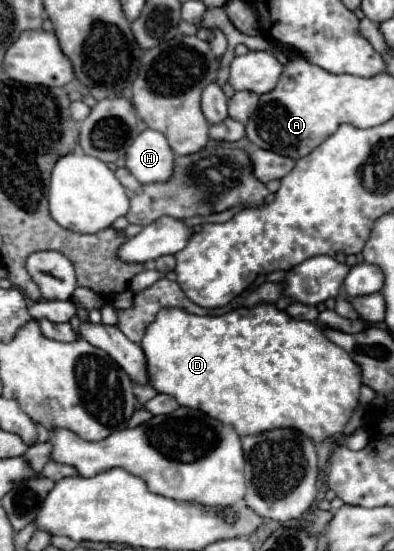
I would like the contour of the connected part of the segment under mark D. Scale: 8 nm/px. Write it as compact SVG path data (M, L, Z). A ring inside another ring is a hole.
M274 303L240 307L216 317L200 317L176 307L162 309L146 327L140 347L146 355L148 383L158 393L172 395L182 407L200 409L226 425L234 425L238 435L294 427L314 443L322 443L344 431L362 387L360 367L344 349L328 341L316 323L294 319L276 309Z

